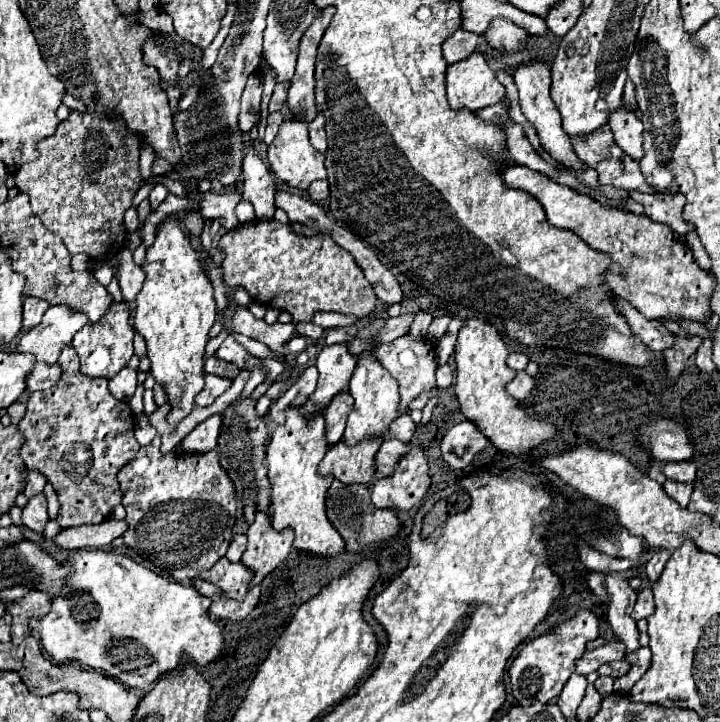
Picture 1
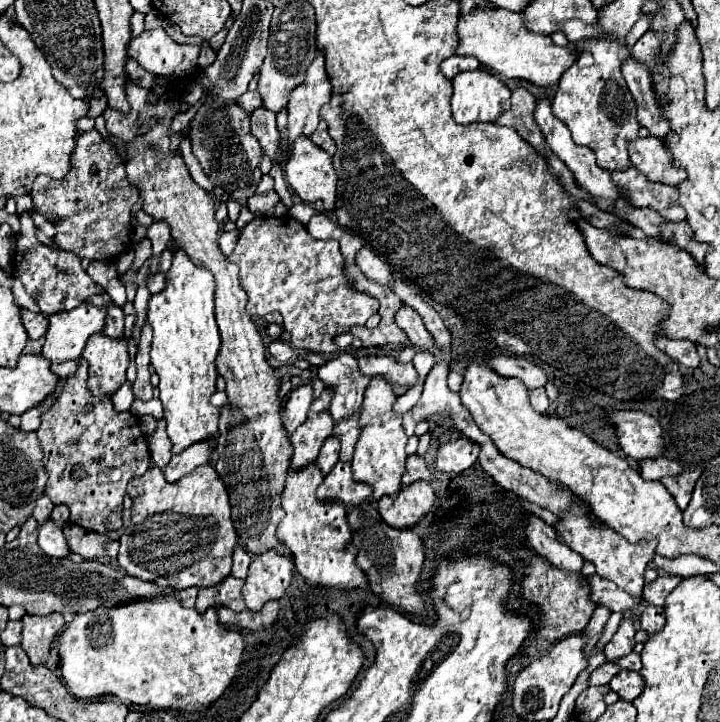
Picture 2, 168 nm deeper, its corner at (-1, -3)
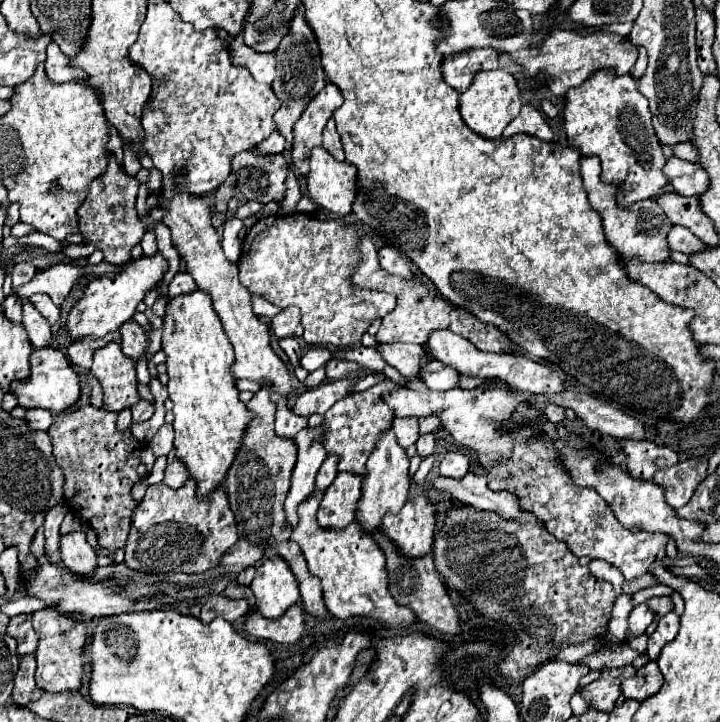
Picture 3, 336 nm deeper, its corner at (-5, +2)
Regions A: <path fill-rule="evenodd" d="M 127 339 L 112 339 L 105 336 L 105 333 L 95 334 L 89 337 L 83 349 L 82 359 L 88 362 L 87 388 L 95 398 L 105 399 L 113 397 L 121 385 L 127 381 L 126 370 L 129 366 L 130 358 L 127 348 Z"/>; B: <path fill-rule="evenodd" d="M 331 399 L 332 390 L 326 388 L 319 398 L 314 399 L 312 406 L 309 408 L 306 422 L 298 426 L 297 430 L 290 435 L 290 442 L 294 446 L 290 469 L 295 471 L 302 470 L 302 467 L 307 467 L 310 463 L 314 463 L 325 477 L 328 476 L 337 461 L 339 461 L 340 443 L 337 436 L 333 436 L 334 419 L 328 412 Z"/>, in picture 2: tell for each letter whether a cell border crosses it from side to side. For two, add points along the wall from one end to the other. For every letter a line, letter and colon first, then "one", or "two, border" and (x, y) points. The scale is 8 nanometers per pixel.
A: one
B: two, border (332, 435), (329, 435), (324, 440), (314, 462)

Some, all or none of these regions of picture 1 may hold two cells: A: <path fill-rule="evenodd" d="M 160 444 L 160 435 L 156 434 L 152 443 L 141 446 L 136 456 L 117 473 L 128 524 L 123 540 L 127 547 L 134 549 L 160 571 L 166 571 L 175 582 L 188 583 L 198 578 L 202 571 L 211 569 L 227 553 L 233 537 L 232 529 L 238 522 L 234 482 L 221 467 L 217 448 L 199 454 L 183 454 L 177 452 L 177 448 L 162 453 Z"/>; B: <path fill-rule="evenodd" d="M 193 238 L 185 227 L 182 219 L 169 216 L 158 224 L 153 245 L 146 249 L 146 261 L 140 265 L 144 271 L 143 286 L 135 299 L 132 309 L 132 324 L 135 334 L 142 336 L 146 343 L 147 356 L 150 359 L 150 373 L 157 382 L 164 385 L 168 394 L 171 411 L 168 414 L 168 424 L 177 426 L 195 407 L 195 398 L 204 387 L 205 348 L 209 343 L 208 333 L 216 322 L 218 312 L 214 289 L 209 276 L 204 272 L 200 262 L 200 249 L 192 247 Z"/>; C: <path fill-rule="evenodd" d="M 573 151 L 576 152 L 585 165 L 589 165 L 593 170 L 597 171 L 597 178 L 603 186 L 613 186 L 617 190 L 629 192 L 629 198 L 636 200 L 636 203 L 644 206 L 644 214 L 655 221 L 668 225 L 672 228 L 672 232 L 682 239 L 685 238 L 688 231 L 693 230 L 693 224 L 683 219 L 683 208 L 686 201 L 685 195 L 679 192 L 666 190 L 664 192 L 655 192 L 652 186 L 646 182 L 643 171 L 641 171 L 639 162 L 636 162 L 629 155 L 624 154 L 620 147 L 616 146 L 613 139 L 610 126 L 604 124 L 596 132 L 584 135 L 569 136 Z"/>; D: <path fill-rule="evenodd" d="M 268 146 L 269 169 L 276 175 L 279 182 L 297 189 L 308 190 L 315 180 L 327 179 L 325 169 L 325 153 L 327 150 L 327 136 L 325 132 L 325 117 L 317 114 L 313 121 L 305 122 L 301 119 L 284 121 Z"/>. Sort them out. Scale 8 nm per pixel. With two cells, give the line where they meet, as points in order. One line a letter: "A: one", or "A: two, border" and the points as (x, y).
A: one
B: one
C: two, border (628, 191), (635, 189), (644, 192), (655, 192)
D: two, border (307, 122), (309, 142), (319, 152), (324, 154)

